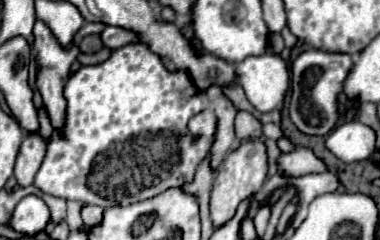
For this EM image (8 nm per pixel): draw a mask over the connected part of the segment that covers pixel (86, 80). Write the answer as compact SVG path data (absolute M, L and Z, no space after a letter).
M132 42L112 50L108 60L102 64L80 66L74 74L70 74L64 86L64 98L68 102L66 130L62 130L62 136L58 130L52 132L44 162L34 178L34 186L38 186L44 194L102 208L128 206L154 198L168 188L182 188L186 182L192 182L198 164L210 152L212 142L206 142L206 138L198 138L198 142L194 142L194 138L190 138L190 130L186 130L190 118L204 110L204 100L198 88L194 88L188 74L168 72L160 56L146 44Z

